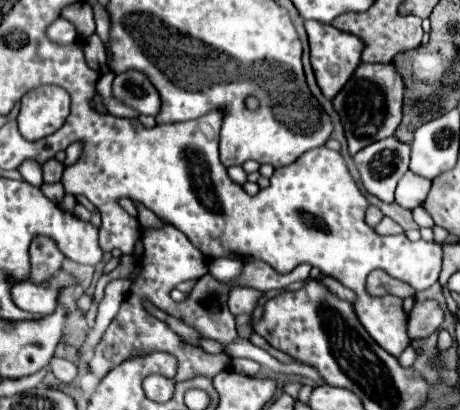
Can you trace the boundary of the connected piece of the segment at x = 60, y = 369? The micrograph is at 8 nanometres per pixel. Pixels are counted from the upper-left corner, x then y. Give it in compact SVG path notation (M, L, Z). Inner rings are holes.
M53 358L51 360L51 370L65 384L71 384L77 378L77 366L73 366L71 362L67 362L63 358Z

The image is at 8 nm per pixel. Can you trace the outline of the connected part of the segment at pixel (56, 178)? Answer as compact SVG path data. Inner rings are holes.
M55 158L48 160L42 166L43 182L55 183L59 182L64 170L63 163L59 162Z

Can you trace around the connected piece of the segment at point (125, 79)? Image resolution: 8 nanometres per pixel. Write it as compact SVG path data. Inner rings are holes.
M127 70L117 74L113 80L113 94L141 114L157 116L157 112L161 110L159 92L153 90L149 78L139 70Z

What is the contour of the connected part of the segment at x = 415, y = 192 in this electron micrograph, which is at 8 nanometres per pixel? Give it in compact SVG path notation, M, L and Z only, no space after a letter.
M407 172L399 186L397 186L397 192L395 192L395 202L403 208L415 208L419 204L425 202L425 196L429 194L429 188L431 188L431 180L425 180L413 172Z

